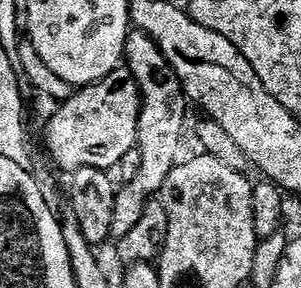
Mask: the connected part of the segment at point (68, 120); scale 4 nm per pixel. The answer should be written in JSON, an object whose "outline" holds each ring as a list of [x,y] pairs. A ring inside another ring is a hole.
{"outline":[[[119,66],[97,84],[79,87],[73,96],[61,101],[59,108],[46,124],[46,148],[60,167],[67,168],[67,173],[82,168],[117,169],[124,154],[137,145],[142,91],[125,66]]]}

